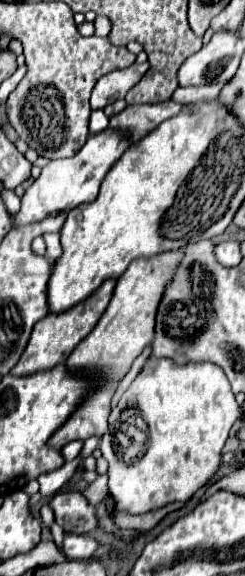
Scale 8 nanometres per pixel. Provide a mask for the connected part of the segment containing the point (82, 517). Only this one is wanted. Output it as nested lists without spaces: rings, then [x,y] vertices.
[[[62,491],[50,499],[56,523],[74,535],[86,535],[98,523],[98,515],[110,515],[114,501],[106,497],[98,507],[88,505],[80,491]]]

